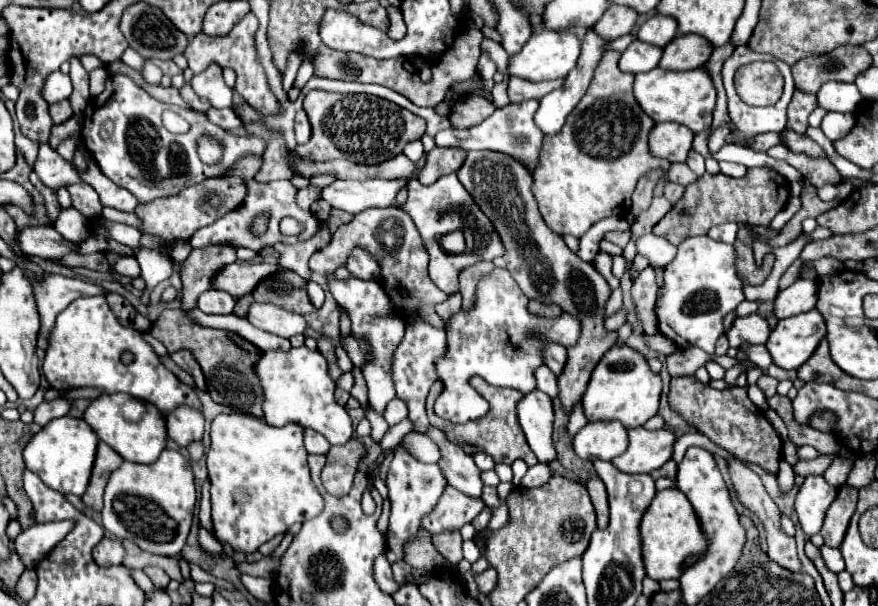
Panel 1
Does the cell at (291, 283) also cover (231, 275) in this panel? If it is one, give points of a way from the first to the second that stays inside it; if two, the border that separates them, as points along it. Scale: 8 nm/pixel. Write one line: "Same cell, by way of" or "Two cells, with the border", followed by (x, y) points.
Two cells, with the border (236, 299), (252, 294), (253, 290), (263, 280), (274, 276), (277, 272), (284, 269)

